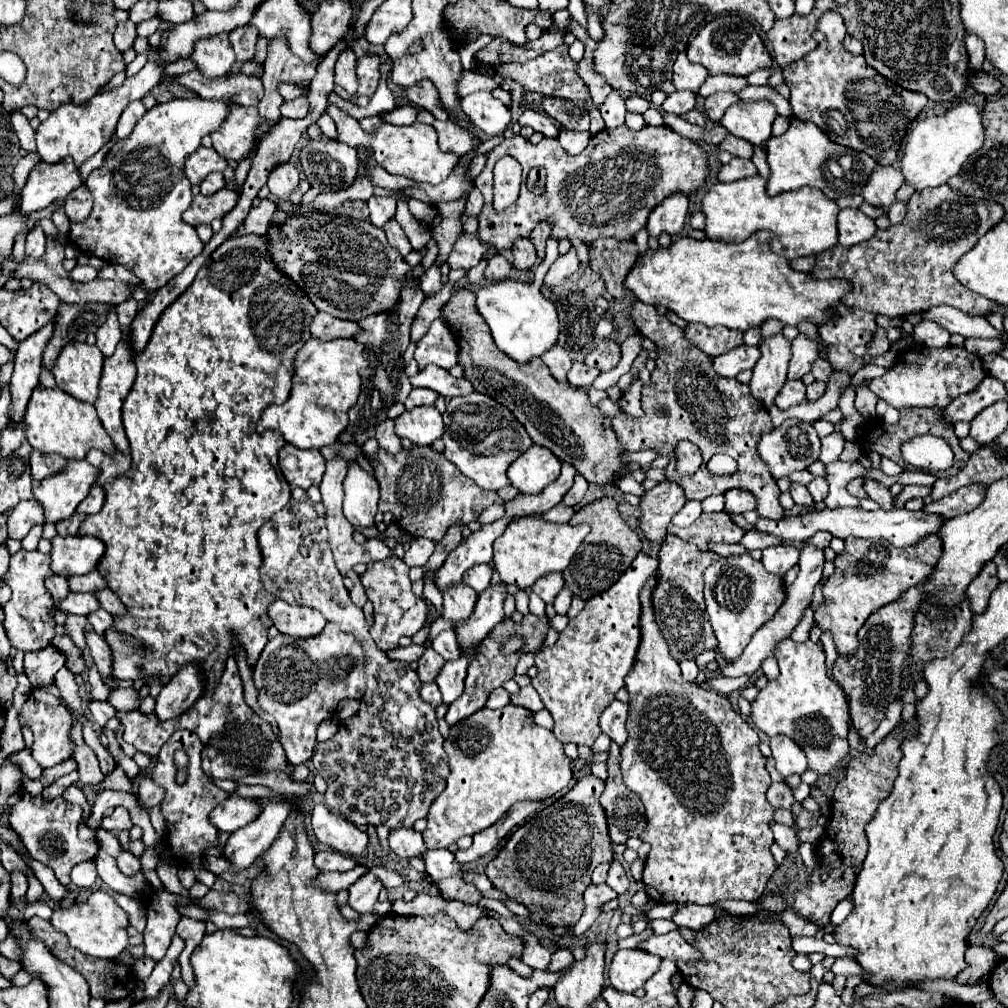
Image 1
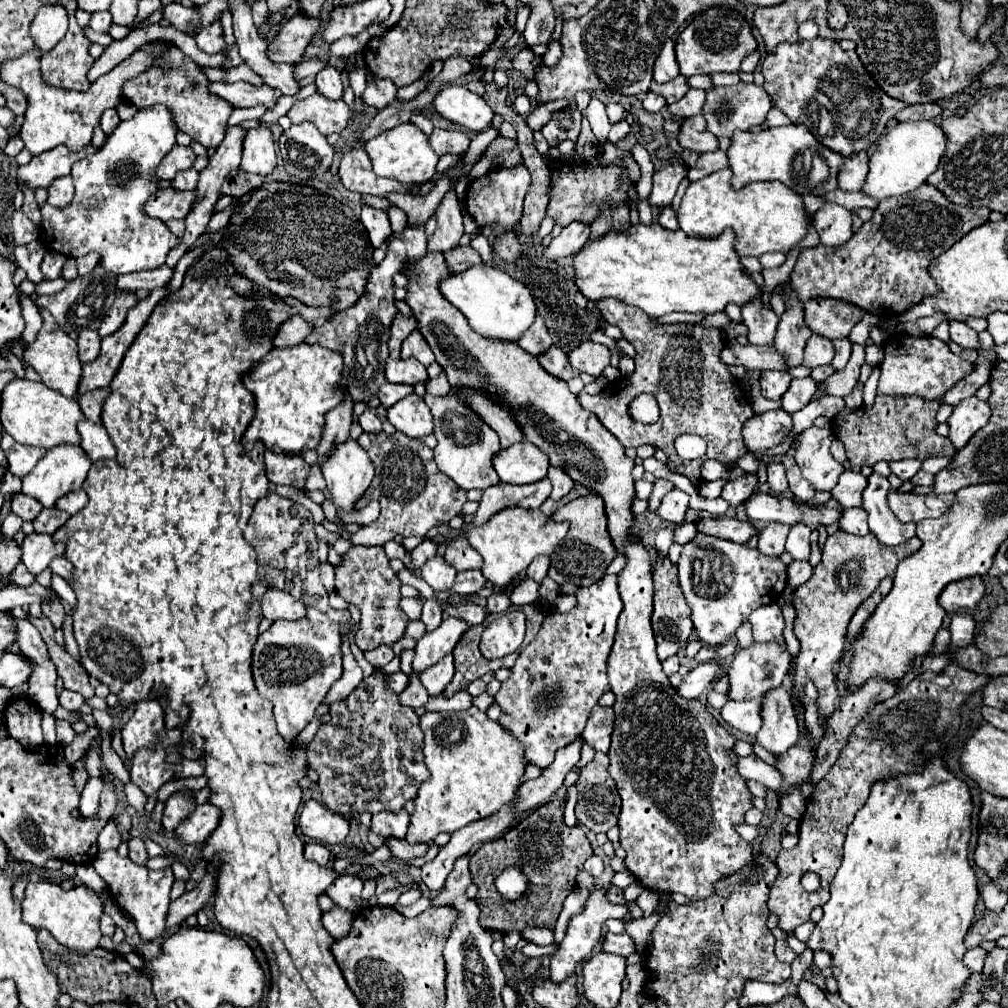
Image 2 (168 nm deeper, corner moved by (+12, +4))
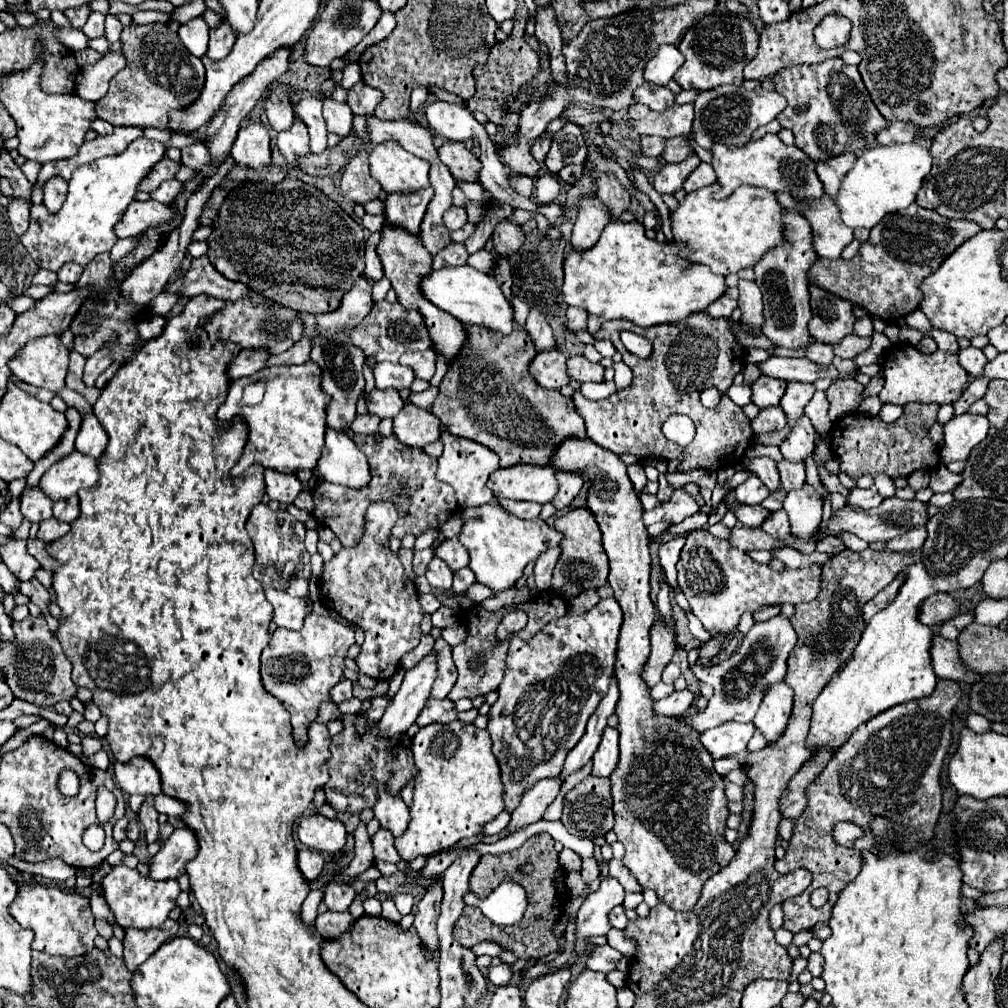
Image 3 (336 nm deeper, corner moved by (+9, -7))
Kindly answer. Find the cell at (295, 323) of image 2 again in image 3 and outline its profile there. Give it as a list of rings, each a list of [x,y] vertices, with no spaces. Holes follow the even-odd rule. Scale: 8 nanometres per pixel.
[[[247,350],[247,352],[239,352],[239,356],[235,356],[229,366],[227,366],[227,376],[229,380],[237,380],[243,376],[251,376],[255,372],[259,372],[265,362],[267,362],[269,354],[263,350]]]

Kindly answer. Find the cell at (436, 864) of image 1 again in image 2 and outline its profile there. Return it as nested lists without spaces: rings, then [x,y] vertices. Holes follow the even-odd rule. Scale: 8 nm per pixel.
[[[392,839],[392,841],[386,841],[386,845],[394,853],[394,857],[400,859],[400,861],[410,861],[410,859],[416,859],[416,857],[424,857],[430,849],[428,843],[410,845],[406,839]]]

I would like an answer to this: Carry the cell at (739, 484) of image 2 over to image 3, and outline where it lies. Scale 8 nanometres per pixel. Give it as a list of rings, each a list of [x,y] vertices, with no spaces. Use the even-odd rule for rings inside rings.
[[[751,476],[735,488],[735,496],[741,504],[761,504],[769,496],[769,490],[757,476]]]

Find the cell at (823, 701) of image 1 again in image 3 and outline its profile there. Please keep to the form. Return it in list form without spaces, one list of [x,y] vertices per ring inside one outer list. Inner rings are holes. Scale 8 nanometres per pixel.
[[[739,722],[721,724],[719,728],[713,728],[711,732],[703,732],[699,742],[711,754],[711,758],[717,760],[717,758],[735,756],[747,750],[747,742],[751,740],[753,730],[755,726],[751,722],[749,724],[739,724]]]

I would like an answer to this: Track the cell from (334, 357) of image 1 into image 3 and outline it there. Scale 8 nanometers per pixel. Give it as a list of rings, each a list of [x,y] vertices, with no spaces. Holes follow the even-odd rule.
[[[307,360],[301,366],[277,366],[271,370],[261,370],[259,374],[233,380],[227,390],[225,402],[219,406],[219,420],[231,422],[239,416],[247,424],[249,436],[243,448],[243,456],[237,466],[231,470],[231,476],[243,474],[251,464],[261,464],[277,472],[293,474],[303,468],[315,468],[325,444],[325,406],[331,400],[323,390],[319,390],[321,368]],[[265,380],[265,398],[259,406],[239,408],[243,386],[249,382]]]

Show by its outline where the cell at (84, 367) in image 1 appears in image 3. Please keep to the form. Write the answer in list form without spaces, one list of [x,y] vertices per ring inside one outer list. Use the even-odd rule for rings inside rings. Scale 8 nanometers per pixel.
[[[41,336],[37,340],[27,342],[11,360],[9,360],[9,368],[13,372],[13,376],[25,384],[31,386],[39,386],[39,388],[47,388],[51,392],[57,392],[61,388],[65,388],[63,380],[67,374],[67,360],[69,360],[69,350],[61,344],[59,336]]]

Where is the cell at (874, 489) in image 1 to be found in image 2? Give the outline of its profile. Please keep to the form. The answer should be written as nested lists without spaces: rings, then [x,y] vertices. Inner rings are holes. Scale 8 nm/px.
[[[876,473],[870,475],[870,485],[862,493],[862,507],[868,513],[870,531],[884,543],[884,545],[900,545],[915,536],[916,523],[902,523],[894,517],[888,509],[888,491],[890,483],[886,477]]]

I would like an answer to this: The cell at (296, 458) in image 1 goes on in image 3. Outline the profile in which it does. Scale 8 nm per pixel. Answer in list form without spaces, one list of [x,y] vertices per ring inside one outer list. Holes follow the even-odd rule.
[[[265,470],[265,492],[269,494],[271,500],[277,500],[281,504],[291,504],[301,492],[301,482],[293,474],[283,476],[281,472]]]

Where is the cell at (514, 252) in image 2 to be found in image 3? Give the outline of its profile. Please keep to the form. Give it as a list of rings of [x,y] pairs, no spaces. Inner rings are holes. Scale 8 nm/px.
[[[501,220],[495,228],[493,228],[493,248],[497,256],[509,256],[513,252],[517,252],[525,240],[521,226],[509,222],[509,220]]]

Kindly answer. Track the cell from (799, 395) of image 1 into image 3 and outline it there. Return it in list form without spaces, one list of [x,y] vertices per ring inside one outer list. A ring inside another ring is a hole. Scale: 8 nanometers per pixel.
[[[761,376],[753,386],[753,396],[751,400],[759,406],[759,408],[767,408],[767,406],[779,406],[779,400],[785,392],[787,382],[771,378],[771,376]]]

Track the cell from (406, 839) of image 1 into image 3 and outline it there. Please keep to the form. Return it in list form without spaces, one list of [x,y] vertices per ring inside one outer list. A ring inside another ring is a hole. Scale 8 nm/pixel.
[[[379,790],[373,812],[375,812],[375,818],[379,820],[381,828],[391,830],[393,836],[399,836],[399,832],[403,832],[403,828],[407,826],[407,820],[409,820],[409,808],[403,802],[403,798],[393,796],[387,790]]]

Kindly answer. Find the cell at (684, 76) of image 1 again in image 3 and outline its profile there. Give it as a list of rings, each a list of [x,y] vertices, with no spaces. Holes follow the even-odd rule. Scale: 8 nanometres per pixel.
[[[659,46],[659,50],[655,52],[655,56],[645,64],[643,70],[643,78],[647,82],[659,84],[659,86],[667,86],[667,82],[673,78],[673,74],[677,72],[677,68],[685,62],[683,54],[677,50],[677,46]]]

